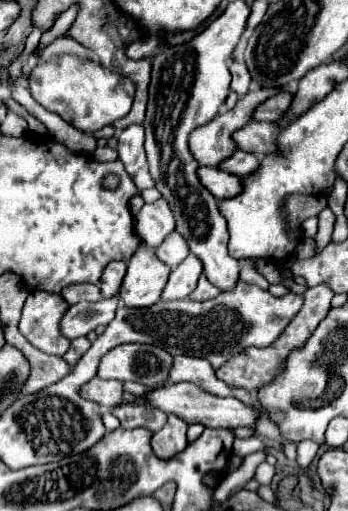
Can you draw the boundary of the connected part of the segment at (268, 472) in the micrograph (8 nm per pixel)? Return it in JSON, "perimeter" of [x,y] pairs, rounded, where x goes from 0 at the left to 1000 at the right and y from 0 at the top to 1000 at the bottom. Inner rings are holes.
{"perimeter":[[[756,904],[744,916],[739,916],[739,928],[733,928],[733,939],[744,943],[744,951],[773,951],[779,939],[784,939],[784,928],[790,928],[790,916],[767,904]]]}

